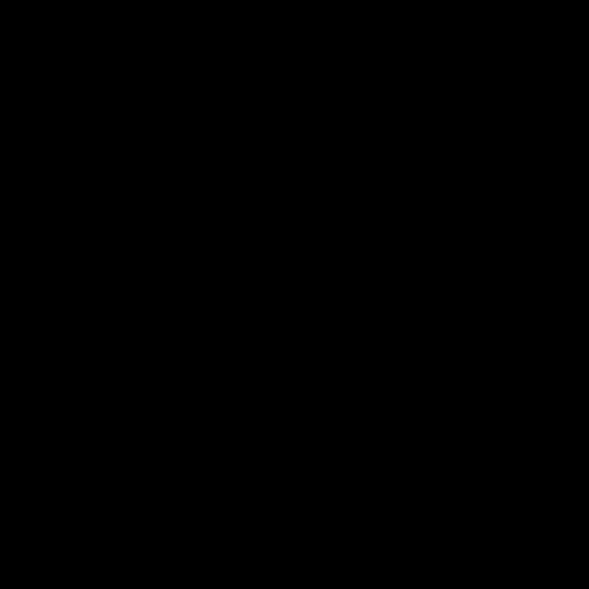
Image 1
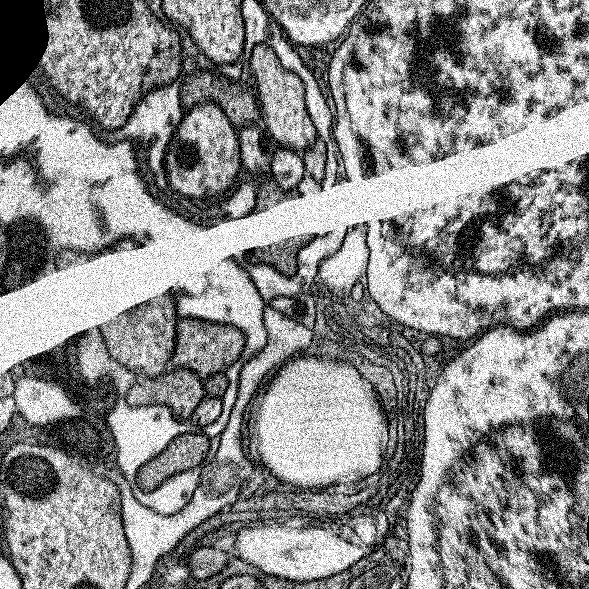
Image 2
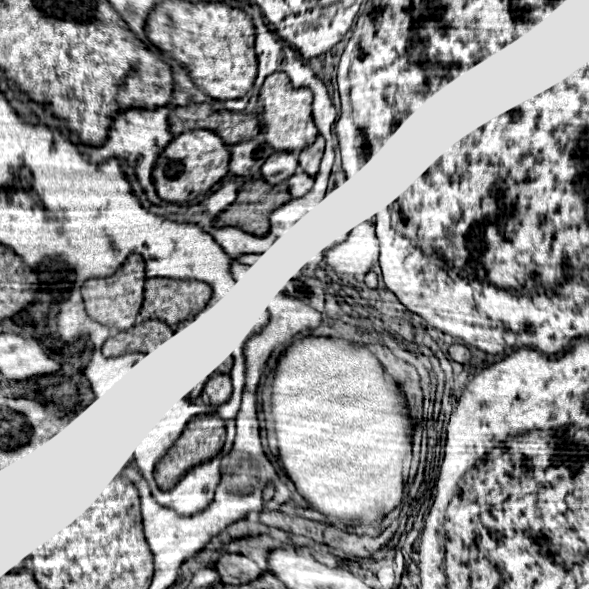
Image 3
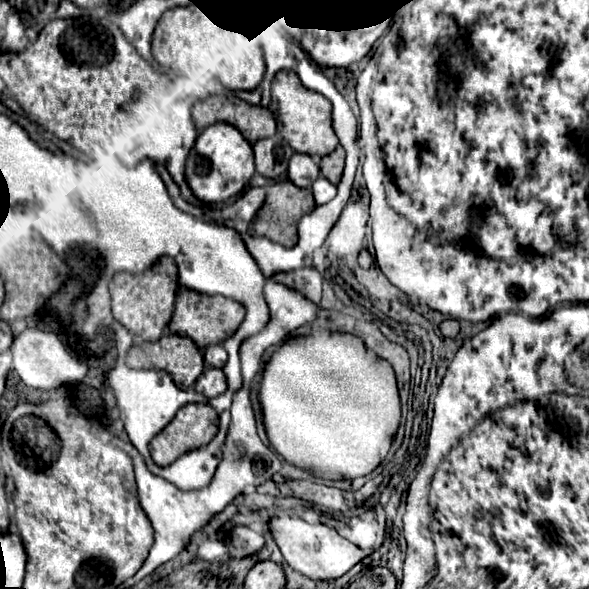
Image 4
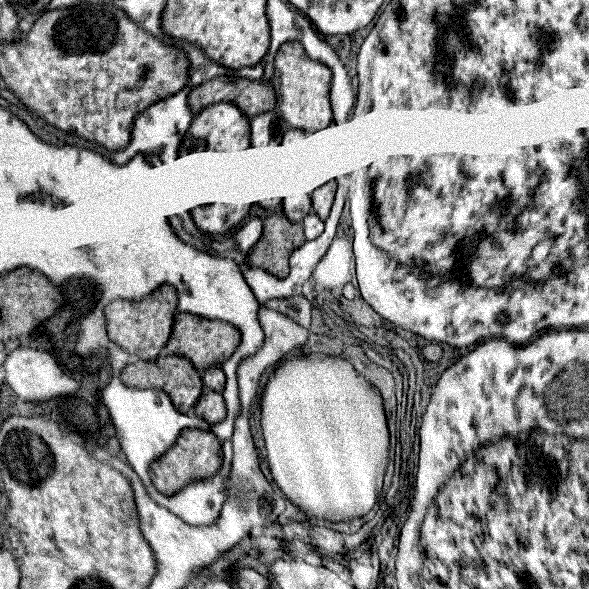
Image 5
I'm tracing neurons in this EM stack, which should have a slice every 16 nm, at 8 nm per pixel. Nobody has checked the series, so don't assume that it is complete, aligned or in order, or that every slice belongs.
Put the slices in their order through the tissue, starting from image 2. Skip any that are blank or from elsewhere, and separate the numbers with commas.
2, 3, 5, 4

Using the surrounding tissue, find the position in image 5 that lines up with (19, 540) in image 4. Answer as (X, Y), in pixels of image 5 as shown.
(14, 558)

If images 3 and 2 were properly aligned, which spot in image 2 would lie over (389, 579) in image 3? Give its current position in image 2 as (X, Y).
(371, 536)

